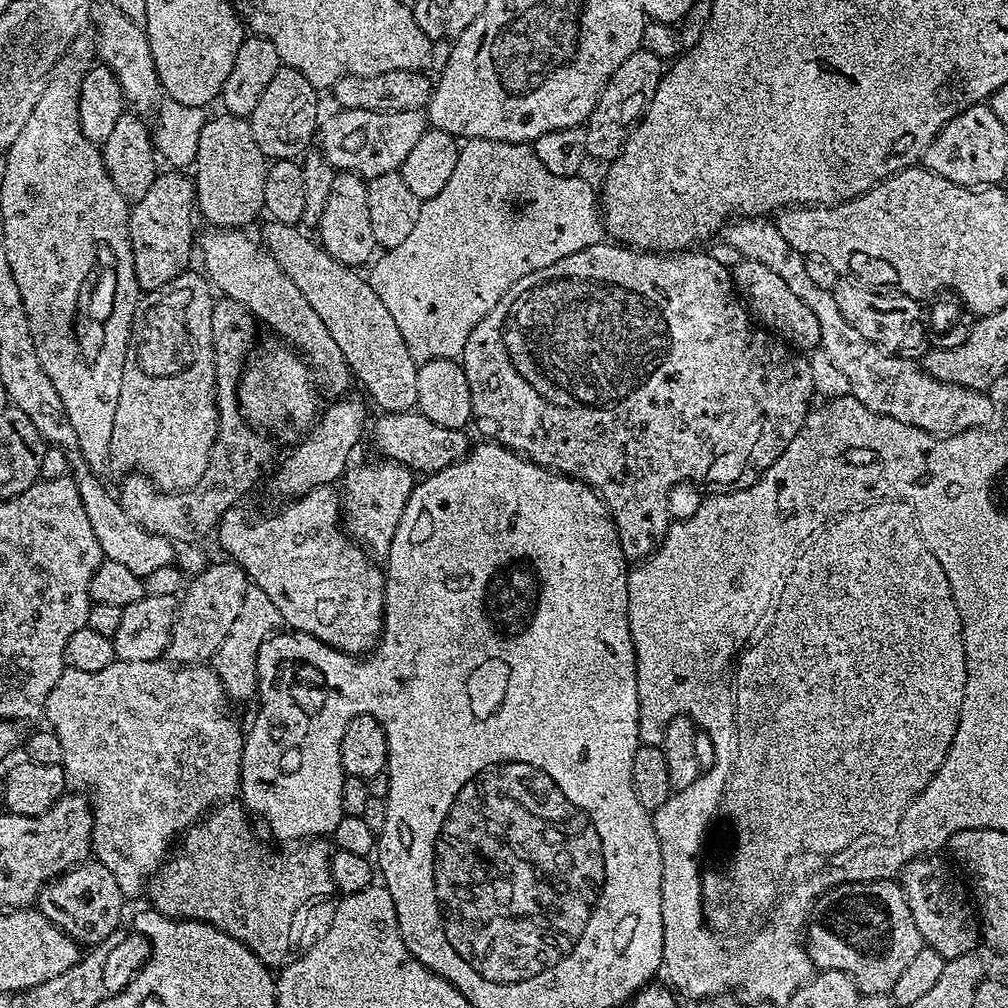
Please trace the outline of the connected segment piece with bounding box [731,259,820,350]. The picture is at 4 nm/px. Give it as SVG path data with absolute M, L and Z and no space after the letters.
M741 259L739 263L737 268L731 269L732 282L736 285L737 293L749 313L773 336L793 349L819 349L818 318L814 318L810 306L806 306L806 302L802 302L802 298L797 298L790 290L790 286L786 286L786 282L782 282L782 278L778 278L778 274L774 274L766 266L762 266L762 262Z

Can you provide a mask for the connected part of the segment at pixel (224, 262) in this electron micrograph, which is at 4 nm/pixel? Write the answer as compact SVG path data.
M212 228L201 240L199 237L198 252L204 255L203 271L207 279L221 297L242 302L257 321L264 323L265 320L277 332L277 337L287 341L303 357L319 387L323 391L325 388L329 397L343 397L352 388L354 377L342 350L338 350L338 342L334 342L330 330L326 330L326 322L322 322L314 306L306 302L306 294L286 278L276 259L269 256L256 240L247 240L244 234L240 230Z

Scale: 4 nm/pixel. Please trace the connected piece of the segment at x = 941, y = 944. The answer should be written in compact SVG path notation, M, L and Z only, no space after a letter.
M936 854L919 856L917 860L905 864L902 869L902 887L910 914L914 914L914 926L918 926L921 941L927 947L938 950L945 961L950 961L965 956L977 947L975 944L981 939L980 922L965 881L957 875L947 859L944 861L940 858Z

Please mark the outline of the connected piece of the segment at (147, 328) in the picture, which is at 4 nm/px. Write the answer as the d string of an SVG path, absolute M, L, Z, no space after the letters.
M192 271L175 276L156 292L141 295L140 303L136 305L108 455L111 471L119 474L137 472L147 476L159 491L169 494L188 491L206 474L220 429L220 415L216 409L216 355L212 341L214 288L199 271Z

